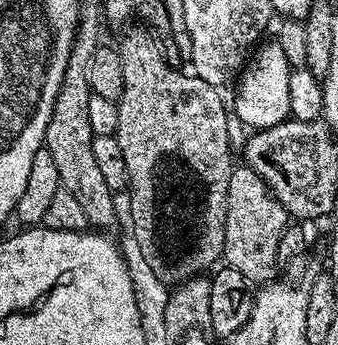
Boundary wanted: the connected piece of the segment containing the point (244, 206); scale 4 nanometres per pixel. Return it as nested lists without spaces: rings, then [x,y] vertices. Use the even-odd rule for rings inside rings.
[[[233,168],[230,187],[226,191],[226,207],[222,232],[225,235],[222,257],[228,261],[227,268],[238,271],[249,283],[277,280],[276,264],[281,260],[278,247],[285,229],[290,224],[290,215],[280,206],[280,200],[253,169]]]

